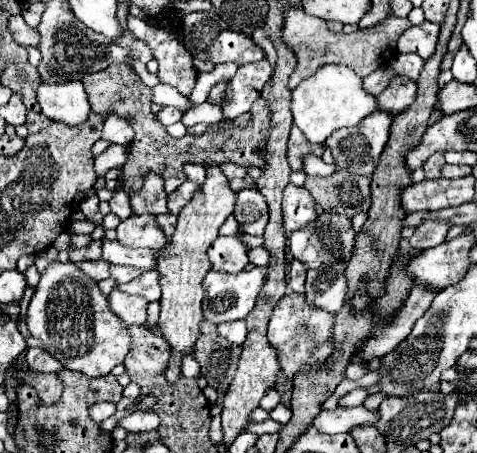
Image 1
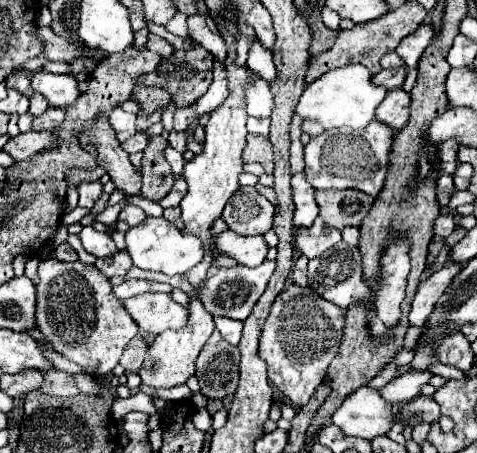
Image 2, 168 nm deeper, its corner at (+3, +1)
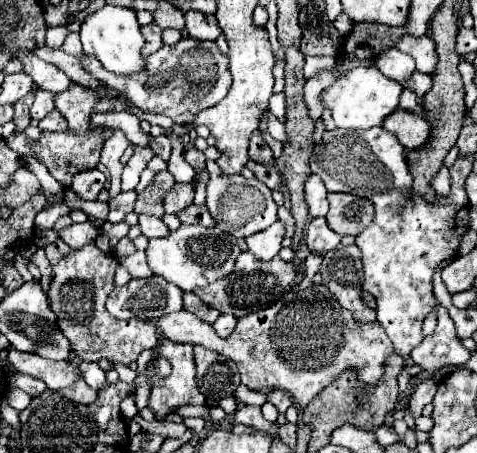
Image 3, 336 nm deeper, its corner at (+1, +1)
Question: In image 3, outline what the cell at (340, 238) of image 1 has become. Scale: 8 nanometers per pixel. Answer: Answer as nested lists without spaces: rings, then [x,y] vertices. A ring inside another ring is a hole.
[[[314,218],[306,226],[306,246],[312,254],[324,254],[340,244],[340,236],[332,232],[326,224],[326,218]]]

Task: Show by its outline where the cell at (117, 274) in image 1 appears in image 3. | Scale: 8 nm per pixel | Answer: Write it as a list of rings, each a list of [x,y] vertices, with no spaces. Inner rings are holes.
[[[242,252],[236,258],[234,272],[230,276],[226,276],[224,280],[218,280],[214,284],[208,284],[204,288],[196,288],[194,294],[200,300],[208,302],[212,308],[216,308],[220,312],[234,314],[236,318],[242,318],[250,312],[256,312],[256,310],[266,308],[266,306],[274,304],[276,300],[280,300],[282,294],[290,288],[294,276],[296,276],[294,274],[294,264],[284,262],[280,256],[274,256],[268,262],[260,262],[250,252]]]

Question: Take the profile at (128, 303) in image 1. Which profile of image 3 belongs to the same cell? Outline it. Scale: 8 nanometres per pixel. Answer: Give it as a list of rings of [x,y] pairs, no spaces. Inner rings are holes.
[[[308,278],[292,286],[272,306],[240,318],[228,338],[220,338],[212,324],[202,322],[196,314],[186,310],[160,316],[156,328],[174,342],[204,344],[228,356],[238,364],[244,386],[250,390],[286,390],[292,394],[290,398],[298,408],[306,408],[310,400],[346,368],[356,368],[364,384],[376,384],[384,374],[386,356],[394,352],[380,322],[364,324],[354,320],[322,284],[312,284]]]

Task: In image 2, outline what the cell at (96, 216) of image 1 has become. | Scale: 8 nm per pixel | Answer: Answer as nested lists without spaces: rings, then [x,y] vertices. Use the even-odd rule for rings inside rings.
[[[96,180],[96,182],[86,182],[86,184],[78,184],[78,194],[80,194],[78,206],[86,208],[86,210],[92,210],[92,206],[96,204],[96,200],[98,200],[100,194],[102,194],[102,184],[100,184],[100,180]]]

